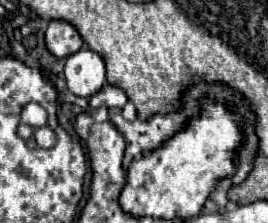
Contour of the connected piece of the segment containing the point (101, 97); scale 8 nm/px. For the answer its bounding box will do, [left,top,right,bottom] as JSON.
[90,85,128,109]

